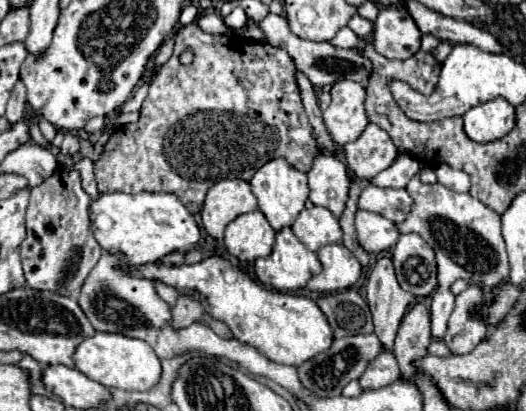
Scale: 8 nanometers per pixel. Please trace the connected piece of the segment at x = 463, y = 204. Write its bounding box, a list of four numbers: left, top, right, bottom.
[396,176,508,340]

